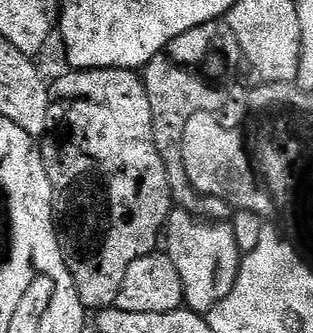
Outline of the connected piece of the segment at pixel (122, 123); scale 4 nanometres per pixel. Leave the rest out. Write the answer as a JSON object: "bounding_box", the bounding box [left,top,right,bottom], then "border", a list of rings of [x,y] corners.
{"bounding_box":[42,68,174,310],"border":[[[90,68],[65,73],[51,81],[50,92],[55,99],[57,96],[68,100],[68,141],[61,148],[56,144],[42,148],[52,187],[52,210],[60,249],[74,278],[78,298],[88,310],[111,308],[118,298],[118,290],[122,290],[126,270],[138,258],[157,251],[156,243],[159,240],[161,243],[174,201],[162,154],[158,154],[154,142],[150,98],[141,73],[131,68]]]}

